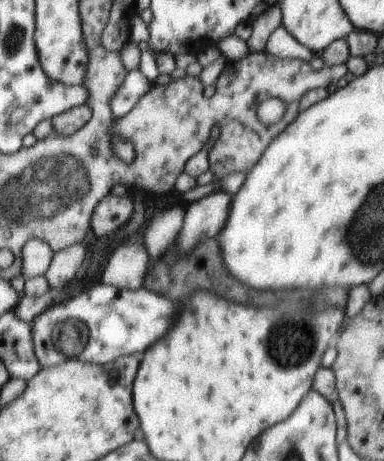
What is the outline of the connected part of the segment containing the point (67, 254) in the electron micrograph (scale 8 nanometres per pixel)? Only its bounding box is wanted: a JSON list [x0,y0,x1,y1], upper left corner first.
[45,244,90,288]

